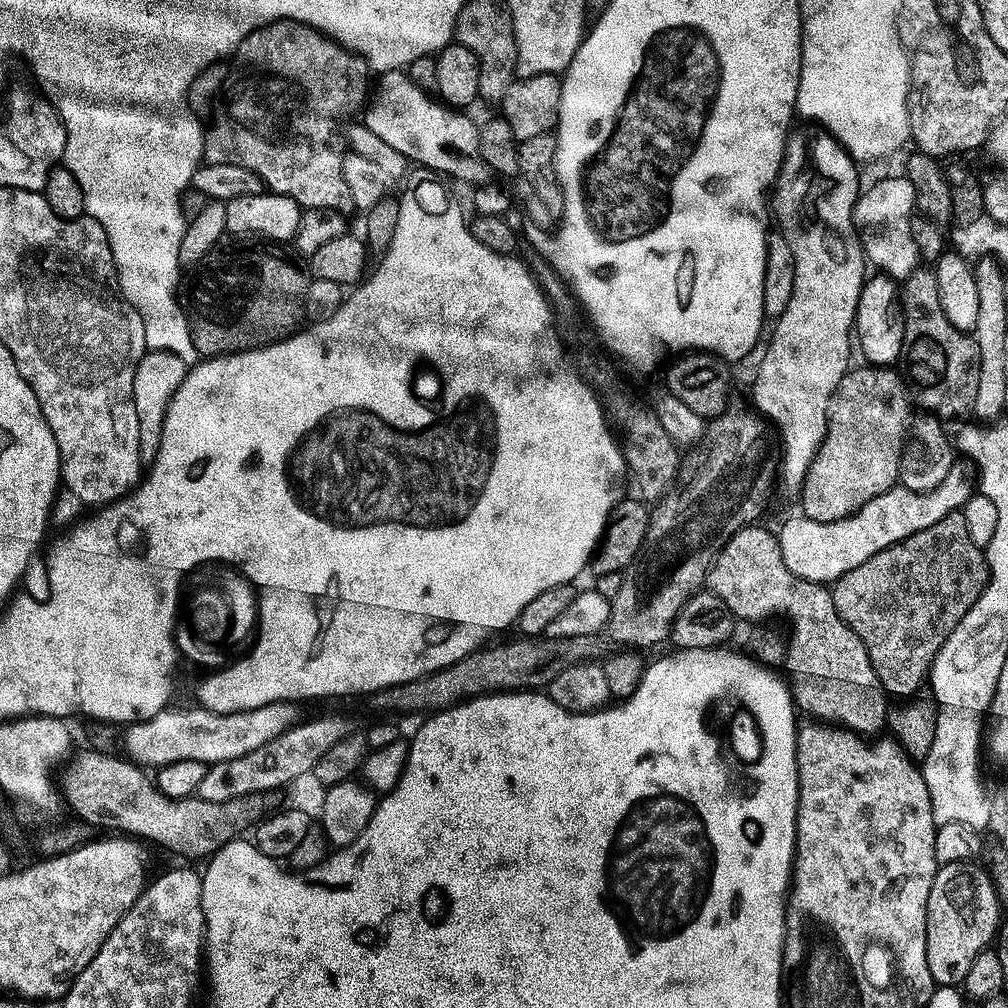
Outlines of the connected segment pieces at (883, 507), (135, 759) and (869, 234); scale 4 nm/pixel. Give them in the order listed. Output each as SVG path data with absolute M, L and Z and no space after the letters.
M953 470L932 492L910 492L902 486L897 486L874 498L869 504L862 506L853 516L848 516L845 520L829 524L814 522L807 518L799 518L800 520L796 521L788 520L781 526L780 532L778 531L782 558L786 562L790 574L811 584L832 586L843 576L850 574L850 570L858 570L858 566L862 566L862 562L869 562L870 558L922 534L922 530L930 530L930 526L942 522L942 518L946 518L951 512L963 510L973 495L974 489L972 489L971 482L959 470Z
M285 702L249 712L218 714L195 706L169 706L153 720L131 725L123 733L122 748L127 759L145 770L159 770L178 762L202 762L209 766L234 762L234 758L246 758L246 754L262 750L262 746L297 727L296 708L295 703Z
M903 175L896 176L893 180L880 180L872 189L865 191L860 197L858 205L858 231L862 237L864 255L867 263L872 264L883 275L891 280L903 282L921 267L920 242L918 239L918 209L916 202L916 190L910 181Z

